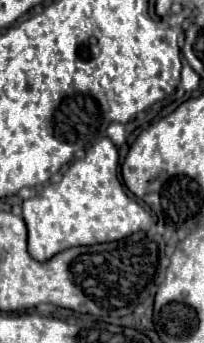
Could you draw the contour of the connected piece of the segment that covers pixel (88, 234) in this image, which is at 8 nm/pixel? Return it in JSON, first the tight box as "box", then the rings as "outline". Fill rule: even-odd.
{"box":[23,137,149,263],"outline":[[[103,137],[87,151],[85,159],[75,161],[67,169],[55,187],[51,185],[43,193],[23,201],[23,219],[29,231],[29,253],[33,259],[43,263],[63,249],[119,241],[149,227],[149,211],[125,193],[117,179],[117,167],[117,147],[109,137]]]}

